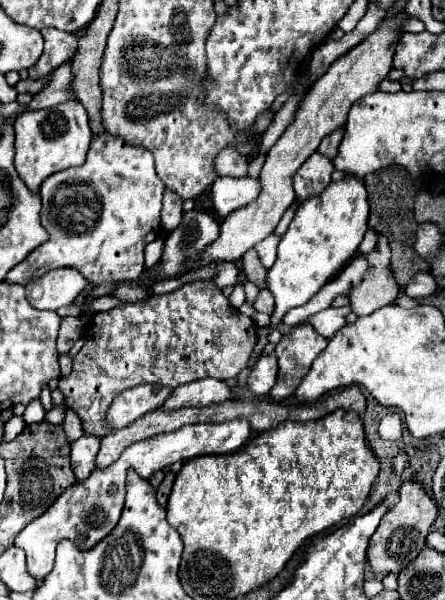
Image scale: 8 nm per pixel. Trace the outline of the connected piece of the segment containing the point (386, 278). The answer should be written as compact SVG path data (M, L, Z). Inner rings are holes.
M378 235L378 243L368 255L368 261L372 267L368 277L360 283L360 287L354 289L350 297L350 307L356 315L374 313L380 307L394 303L400 295L400 287L396 287L396 281L392 281L392 273L388 269L390 247L384 235Z

